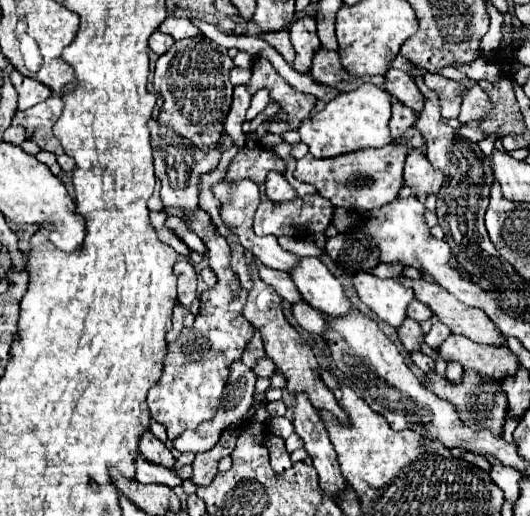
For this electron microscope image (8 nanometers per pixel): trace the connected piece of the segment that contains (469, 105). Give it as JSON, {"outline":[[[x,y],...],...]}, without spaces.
{"outline":[[[471,83],[463,93],[459,121],[467,123],[473,119],[485,117],[485,113],[489,113],[489,109],[491,109],[491,103],[489,103],[489,97],[485,95],[485,91],[479,87],[479,83]]]}

